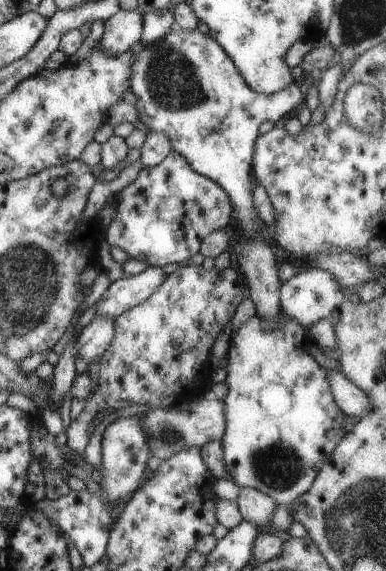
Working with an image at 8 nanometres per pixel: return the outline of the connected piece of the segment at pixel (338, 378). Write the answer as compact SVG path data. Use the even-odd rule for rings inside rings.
M328 370L327 382L330 386L334 403L337 404L340 411L349 416L361 418L369 411L369 403L364 392L349 382L338 370Z

